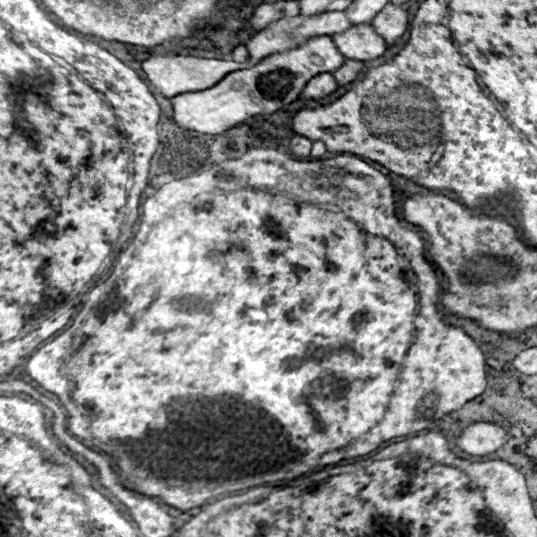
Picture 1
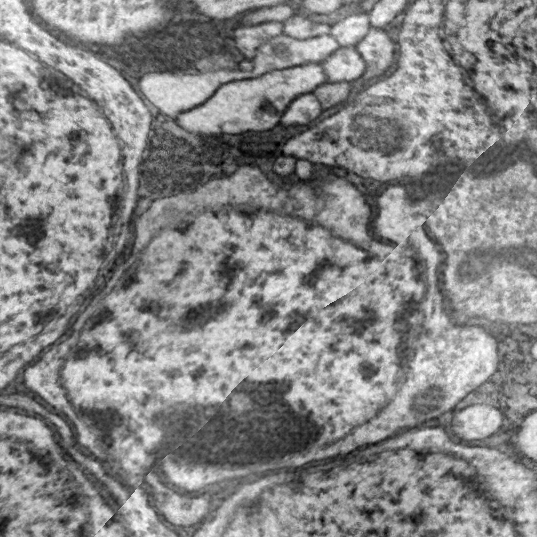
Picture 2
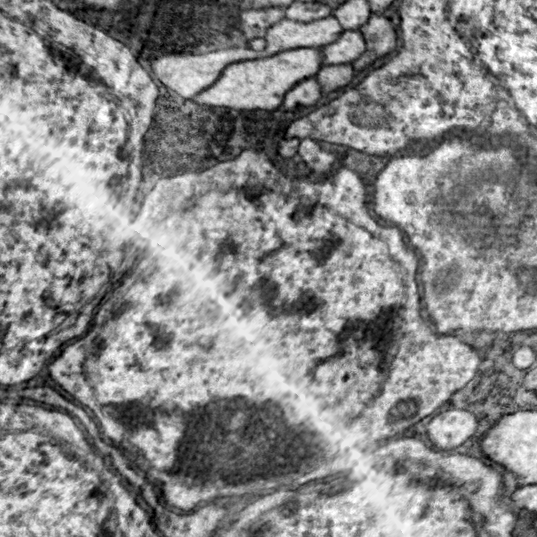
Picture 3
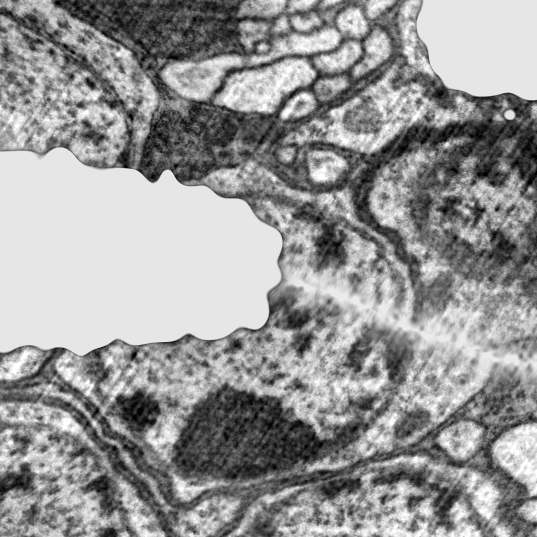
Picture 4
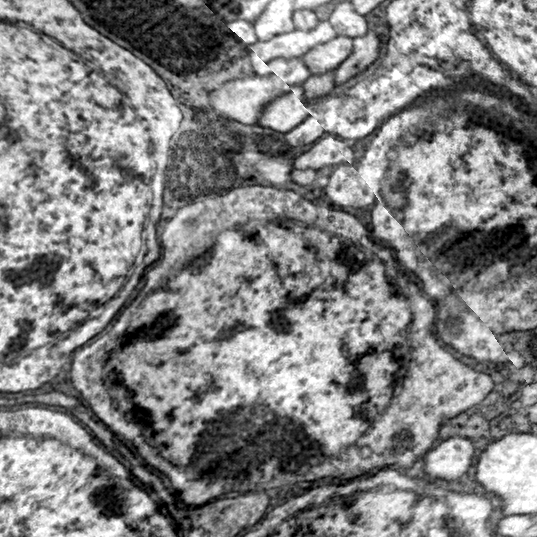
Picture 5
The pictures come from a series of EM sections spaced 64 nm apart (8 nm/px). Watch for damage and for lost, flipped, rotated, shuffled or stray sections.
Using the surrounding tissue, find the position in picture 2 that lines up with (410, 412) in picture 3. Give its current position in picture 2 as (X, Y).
(429, 405)

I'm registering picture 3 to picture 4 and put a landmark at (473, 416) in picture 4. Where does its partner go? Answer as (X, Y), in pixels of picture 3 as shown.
(458, 406)

